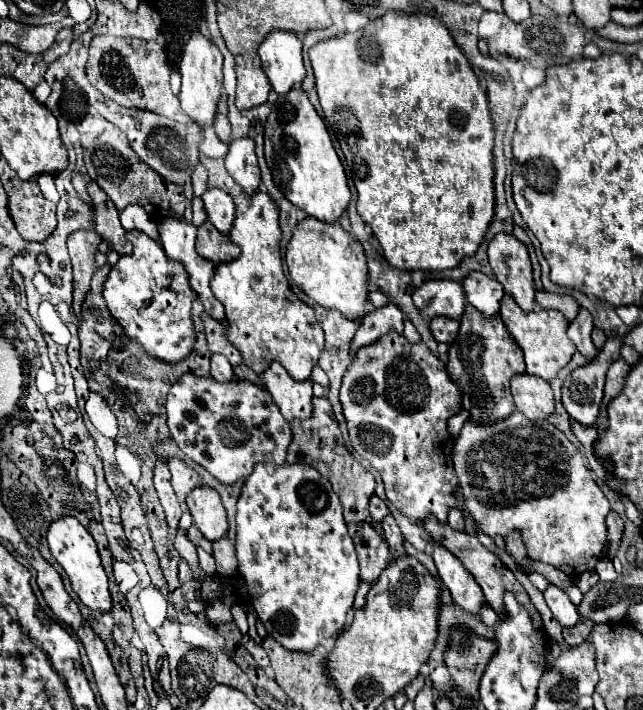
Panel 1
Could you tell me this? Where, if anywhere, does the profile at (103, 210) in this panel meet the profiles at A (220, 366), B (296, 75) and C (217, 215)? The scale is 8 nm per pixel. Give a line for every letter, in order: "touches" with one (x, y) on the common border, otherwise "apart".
A: apart
B: apart
C: apart

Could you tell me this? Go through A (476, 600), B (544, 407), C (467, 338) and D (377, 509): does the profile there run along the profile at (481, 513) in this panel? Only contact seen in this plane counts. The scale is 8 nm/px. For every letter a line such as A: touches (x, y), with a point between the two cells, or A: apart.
A: apart
B: touches (529, 417)
C: touches (491, 422)
D: apart

